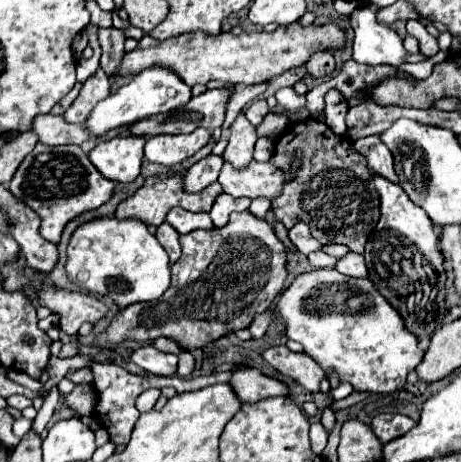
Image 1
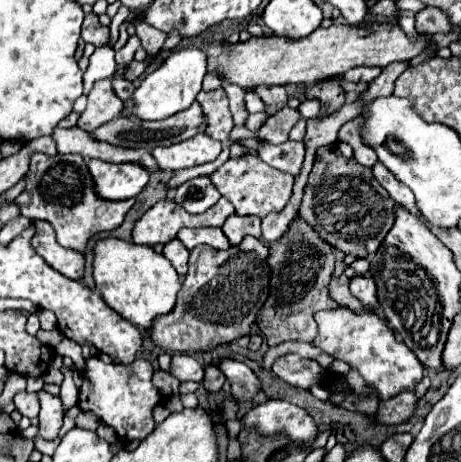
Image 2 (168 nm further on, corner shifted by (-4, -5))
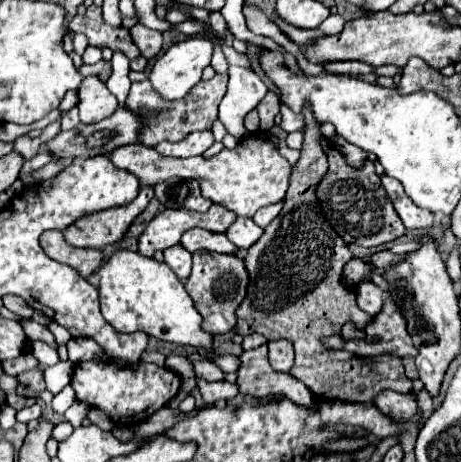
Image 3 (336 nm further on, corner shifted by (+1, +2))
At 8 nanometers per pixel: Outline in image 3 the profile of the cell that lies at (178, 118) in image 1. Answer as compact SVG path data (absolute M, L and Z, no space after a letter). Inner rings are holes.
M118 107L114 111L114 115L98 121L98 123L90 123L90 125L78 125L78 129L72 131L60 131L52 141L46 143L46 149L50 153L54 153L56 157L64 157L64 159L74 159L74 157L96 157L96 155L106 155L110 153L110 149L122 147L122 145L130 145L136 143L144 125L150 123L152 119L156 119L158 113L156 111L146 111L146 113L134 113L128 107Z

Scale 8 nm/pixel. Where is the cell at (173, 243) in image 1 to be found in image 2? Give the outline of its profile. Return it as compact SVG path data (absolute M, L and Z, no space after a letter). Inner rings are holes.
M171 240L171 242L163 248L163 256L173 264L173 268L177 270L179 276L185 276L185 274L187 274L189 250L181 244L181 240Z

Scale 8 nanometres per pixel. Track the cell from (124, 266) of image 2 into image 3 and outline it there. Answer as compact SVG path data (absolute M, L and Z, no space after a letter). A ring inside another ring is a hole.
M120 249L114 251L112 257L100 265L98 275L100 275L102 315L114 329L118 329L120 333L144 331L156 339L178 345L200 345L210 351L212 361L224 373L238 373L240 357L220 355L212 351L212 335L202 331L200 327L202 317L200 313L196 313L190 295L184 291L184 283L164 261L144 257L138 251Z

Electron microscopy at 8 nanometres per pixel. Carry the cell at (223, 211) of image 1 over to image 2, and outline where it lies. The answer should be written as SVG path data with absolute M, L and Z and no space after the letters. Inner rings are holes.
M233 214L223 224L223 232L227 234L227 238L233 246L241 244L241 240L245 236L261 238L261 220L255 218L255 216L237 216L237 214Z

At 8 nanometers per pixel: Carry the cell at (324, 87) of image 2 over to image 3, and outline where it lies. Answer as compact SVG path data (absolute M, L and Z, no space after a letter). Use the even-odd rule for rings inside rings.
M304 107L302 115L306 123L302 131L302 155L300 161L292 167L284 207L244 257L246 269L250 273L250 285L248 295L236 313L236 331L240 335L250 335L256 331L268 341L290 341L296 351L296 363L290 375L300 379L320 401L338 399L348 403L370 403L384 389L408 393L412 389L412 381L404 375L400 357L382 355L374 359L372 365L366 365L352 353L334 353L324 349L320 343L322 337L340 333L346 321L354 321L358 327L366 327L370 315L358 309L354 289L342 283L342 267L352 259L352 253L348 251L348 245L342 241L342 237L330 231L330 225L322 217L314 195L314 189L326 173L328 165L326 153L322 149L322 123L314 119L310 107ZM334 359L344 361L342 375L332 375L326 371Z

